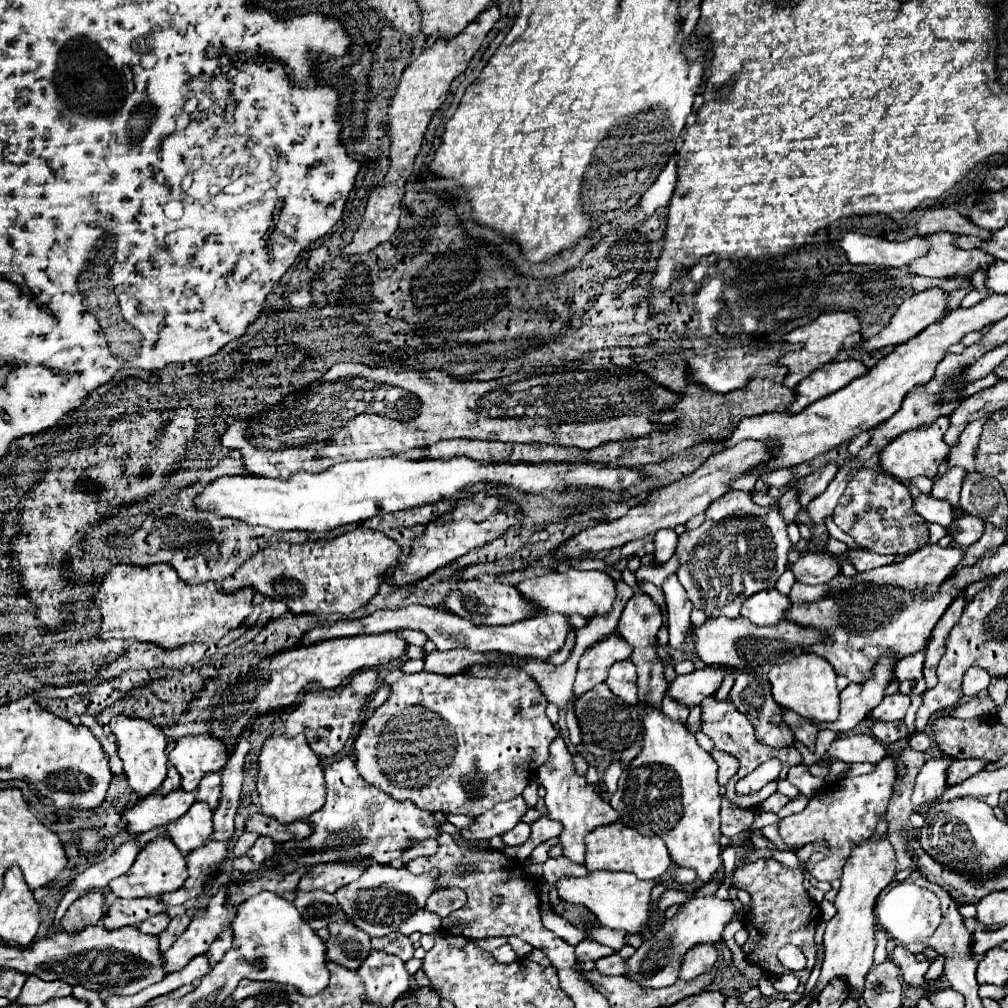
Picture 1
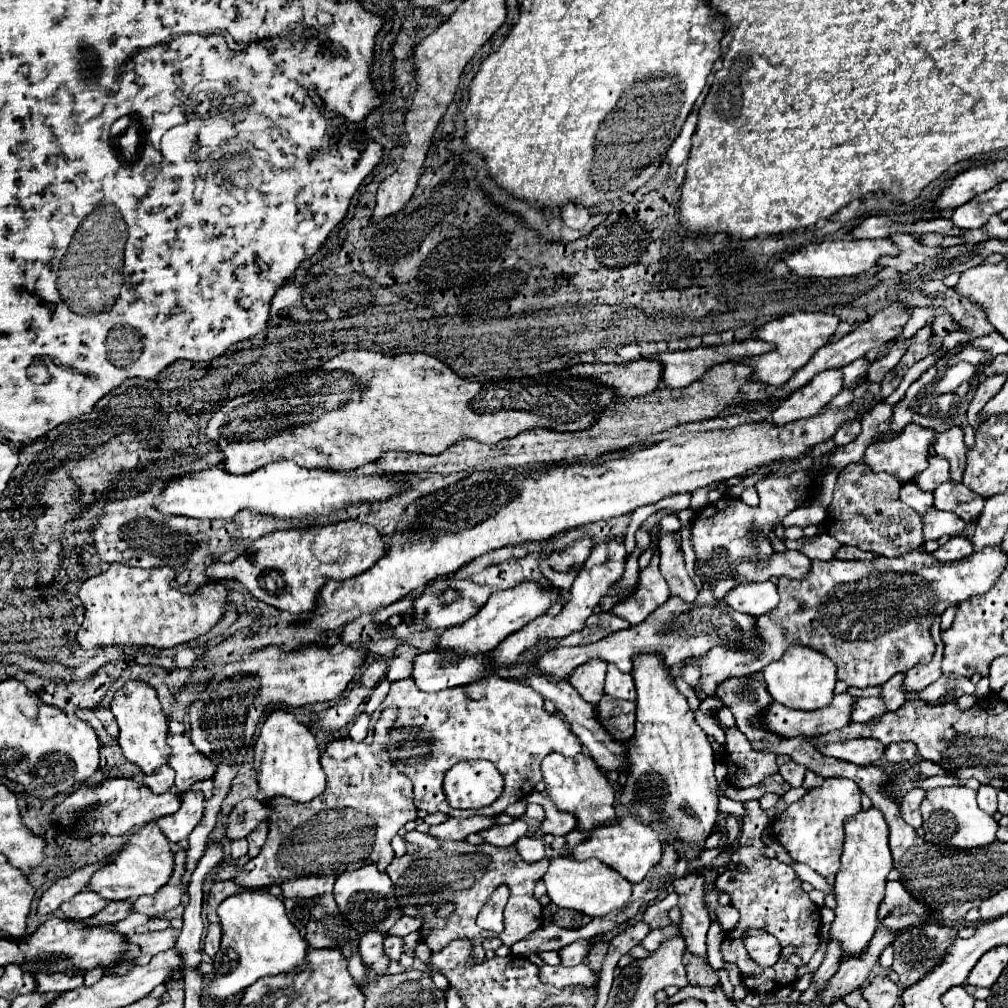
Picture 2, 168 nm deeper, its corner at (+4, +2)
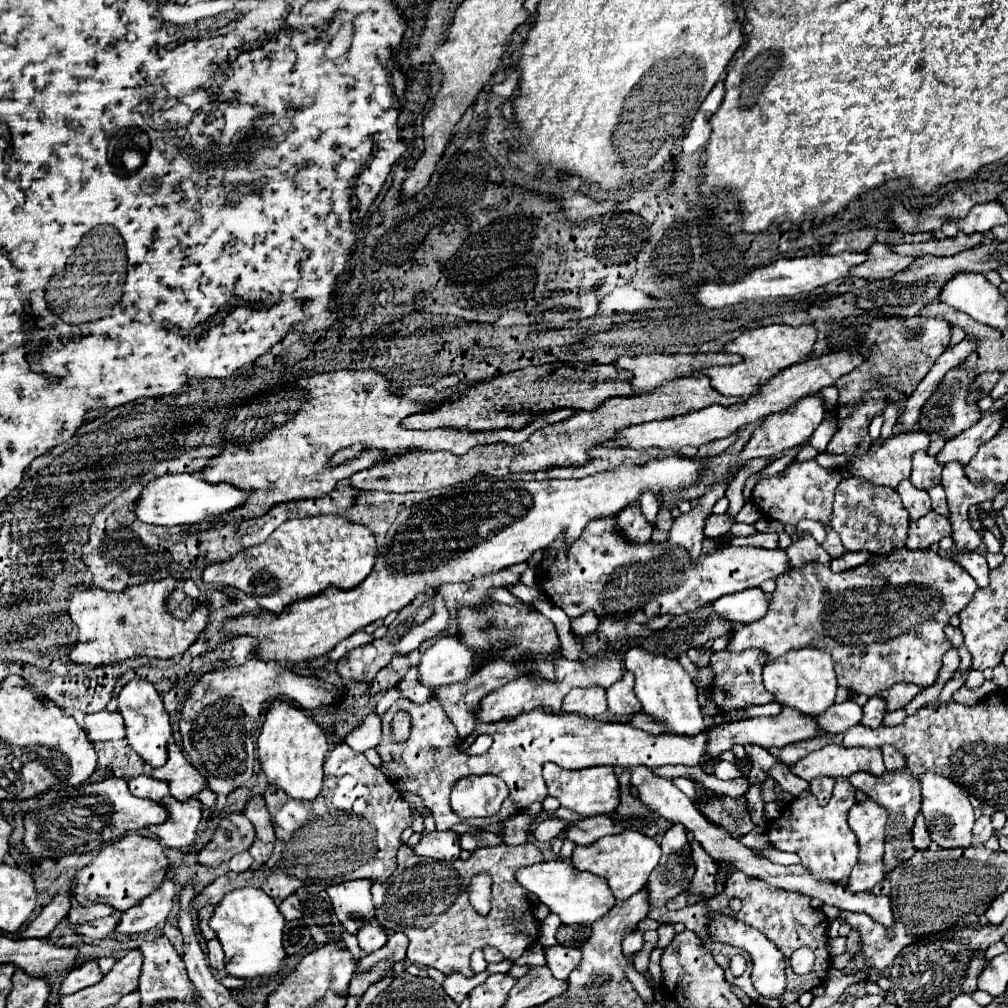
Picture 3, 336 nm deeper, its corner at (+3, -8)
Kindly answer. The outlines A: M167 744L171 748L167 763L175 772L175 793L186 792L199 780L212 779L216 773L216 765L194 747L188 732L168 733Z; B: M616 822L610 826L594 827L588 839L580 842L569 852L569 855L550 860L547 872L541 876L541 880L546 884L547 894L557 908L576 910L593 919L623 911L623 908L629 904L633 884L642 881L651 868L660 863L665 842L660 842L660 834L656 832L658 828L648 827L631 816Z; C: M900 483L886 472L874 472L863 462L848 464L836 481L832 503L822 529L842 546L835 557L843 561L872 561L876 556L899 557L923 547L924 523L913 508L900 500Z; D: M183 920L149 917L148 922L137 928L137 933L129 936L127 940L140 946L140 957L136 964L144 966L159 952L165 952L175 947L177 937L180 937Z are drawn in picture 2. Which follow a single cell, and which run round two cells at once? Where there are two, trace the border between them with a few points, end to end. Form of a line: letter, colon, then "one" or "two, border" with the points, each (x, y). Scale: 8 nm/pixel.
A: one
B: two, border (569, 855), (578, 860), (597, 858), (623, 875), (632, 884)
C: two, border (842, 545), (857, 545), (876, 555)
D: two, border (170, 922), (163, 929), (137, 933)

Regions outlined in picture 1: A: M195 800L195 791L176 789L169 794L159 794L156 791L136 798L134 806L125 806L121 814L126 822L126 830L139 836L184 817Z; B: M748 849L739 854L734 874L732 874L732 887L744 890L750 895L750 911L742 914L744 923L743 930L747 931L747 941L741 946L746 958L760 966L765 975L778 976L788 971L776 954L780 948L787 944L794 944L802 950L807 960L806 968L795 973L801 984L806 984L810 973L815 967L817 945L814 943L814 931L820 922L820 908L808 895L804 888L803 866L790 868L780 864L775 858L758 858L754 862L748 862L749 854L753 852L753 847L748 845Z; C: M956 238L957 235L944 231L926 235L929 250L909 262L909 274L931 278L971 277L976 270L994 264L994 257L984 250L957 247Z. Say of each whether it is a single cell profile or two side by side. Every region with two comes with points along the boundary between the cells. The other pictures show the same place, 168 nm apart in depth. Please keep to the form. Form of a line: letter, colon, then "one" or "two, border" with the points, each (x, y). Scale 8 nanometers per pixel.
A: one
B: one
C: one

